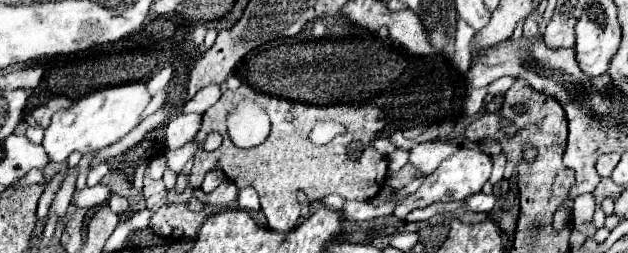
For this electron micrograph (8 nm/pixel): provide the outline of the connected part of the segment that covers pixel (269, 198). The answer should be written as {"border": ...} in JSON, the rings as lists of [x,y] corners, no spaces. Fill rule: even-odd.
{"border":[[[242,84],[234,92],[232,90],[224,92],[222,98],[204,112],[202,128],[196,134],[196,140],[202,144],[212,130],[218,130],[222,136],[222,146],[212,152],[198,148],[194,156],[194,168],[190,172],[190,182],[194,188],[198,188],[208,170],[216,168],[218,162],[226,162],[228,180],[232,180],[238,188],[248,184],[256,188],[268,227],[278,232],[288,232],[298,224],[298,218],[301,216],[301,205],[296,200],[298,190],[306,190],[310,200],[322,200],[324,196],[340,194],[342,198],[356,200],[356,202],[366,202],[382,190],[388,162],[386,156],[378,154],[370,142],[386,126],[386,122],[388,122],[388,112],[378,106],[366,104],[366,106],[318,108],[302,102],[272,98],[254,92],[250,86]],[[240,100],[260,102],[272,122],[272,132],[268,140],[264,140],[264,144],[258,144],[256,148],[238,148],[230,140],[226,120]],[[350,142],[362,144],[362,152],[354,160],[348,154]]]}

